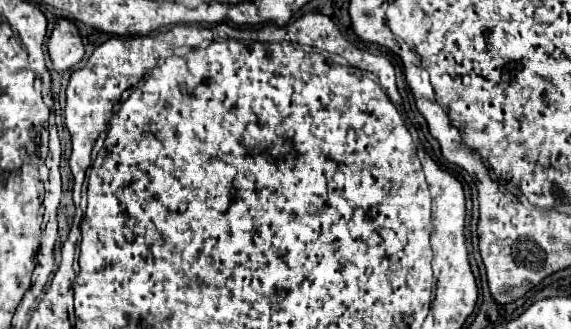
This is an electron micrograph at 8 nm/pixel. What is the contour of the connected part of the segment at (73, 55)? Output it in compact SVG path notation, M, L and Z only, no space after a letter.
M61 19L55 25L55 29L49 37L47 49L49 49L55 71L61 75L65 71L69 71L71 67L75 67L83 59L83 53L85 53L77 27L67 19Z

